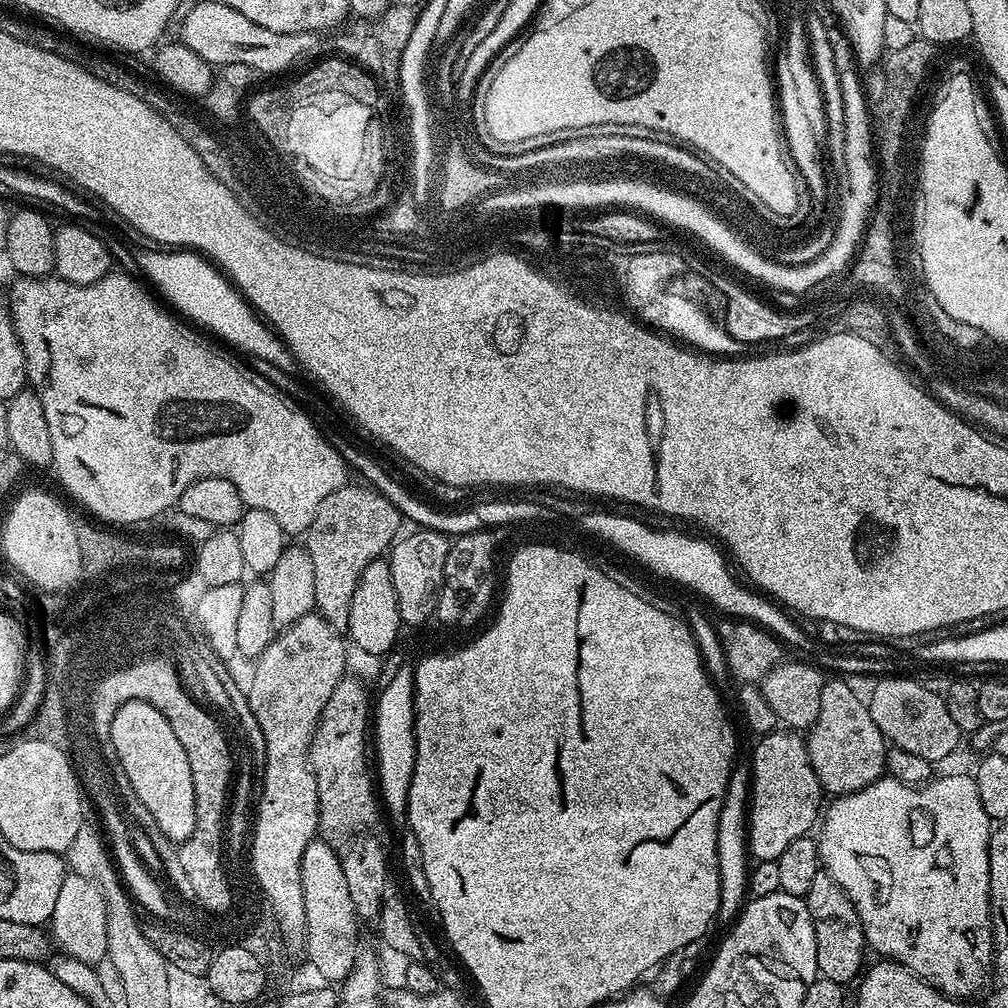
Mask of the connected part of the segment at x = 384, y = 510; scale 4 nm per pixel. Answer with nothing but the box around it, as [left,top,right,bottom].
[306,482,402,630]

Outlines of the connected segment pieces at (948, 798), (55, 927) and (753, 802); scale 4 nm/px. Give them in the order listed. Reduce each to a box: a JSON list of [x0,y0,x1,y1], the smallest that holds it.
[[818,774,994,1001],[50,875,108,965],[747,730,822,861]]

